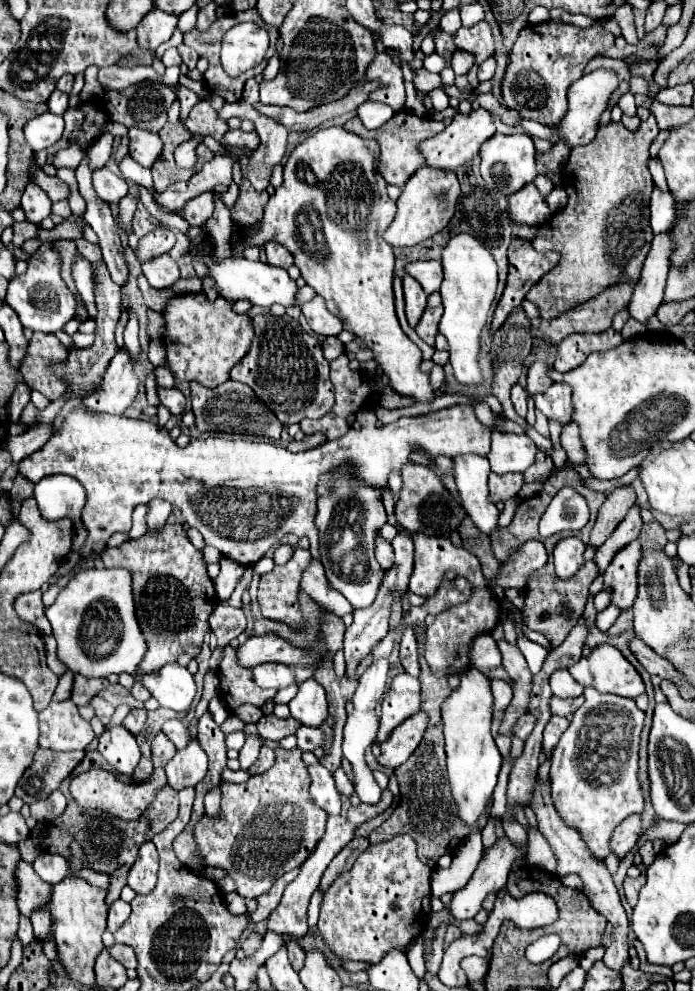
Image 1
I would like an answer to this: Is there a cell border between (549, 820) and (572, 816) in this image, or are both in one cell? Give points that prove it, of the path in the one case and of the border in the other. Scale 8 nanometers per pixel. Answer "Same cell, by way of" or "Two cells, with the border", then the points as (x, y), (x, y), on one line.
Two cells, with the border (550, 784), (553, 805), (561, 821), (567, 827), (579, 833), (580, 838), (585, 842), (586, 848), (595, 859), (604, 861)

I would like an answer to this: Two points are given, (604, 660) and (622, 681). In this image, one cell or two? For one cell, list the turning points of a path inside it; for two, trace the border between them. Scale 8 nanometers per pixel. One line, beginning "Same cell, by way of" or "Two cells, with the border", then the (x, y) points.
Same cell, by way of (615, 670)

